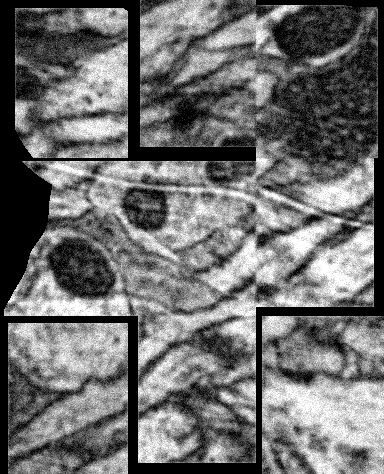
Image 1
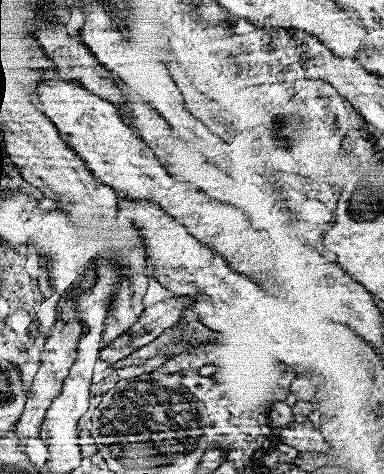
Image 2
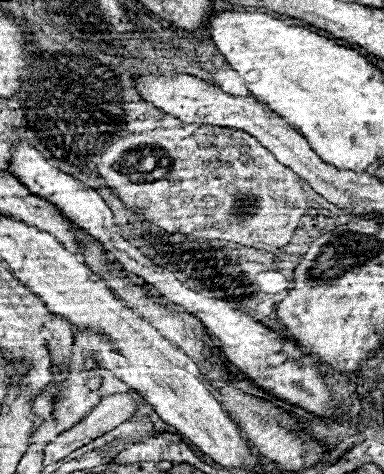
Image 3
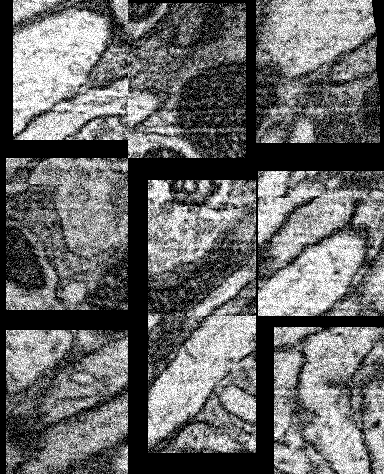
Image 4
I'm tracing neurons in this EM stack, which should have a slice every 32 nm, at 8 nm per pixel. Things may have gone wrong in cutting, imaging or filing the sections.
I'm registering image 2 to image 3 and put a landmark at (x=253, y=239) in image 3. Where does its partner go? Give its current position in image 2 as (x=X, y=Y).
(x=298, y=166)

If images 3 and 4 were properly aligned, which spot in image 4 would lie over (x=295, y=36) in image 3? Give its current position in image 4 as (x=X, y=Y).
(x=34, y=33)

